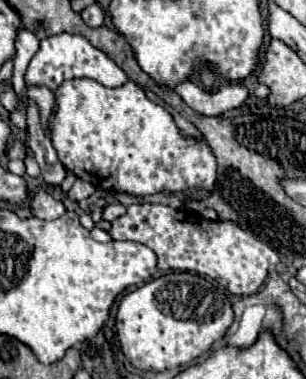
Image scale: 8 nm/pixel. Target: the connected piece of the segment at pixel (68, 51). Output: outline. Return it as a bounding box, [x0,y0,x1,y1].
[25,33,127,91]

